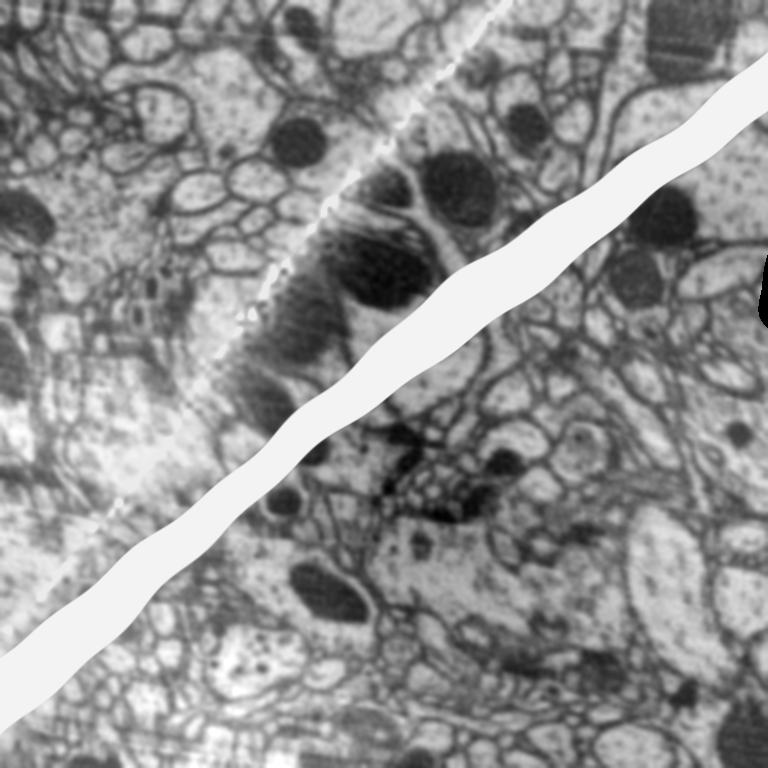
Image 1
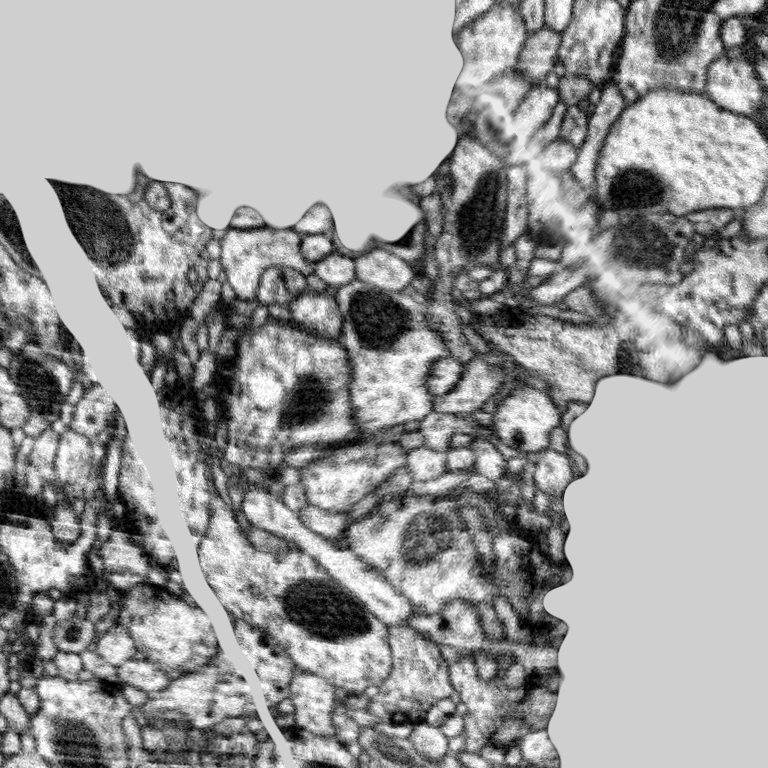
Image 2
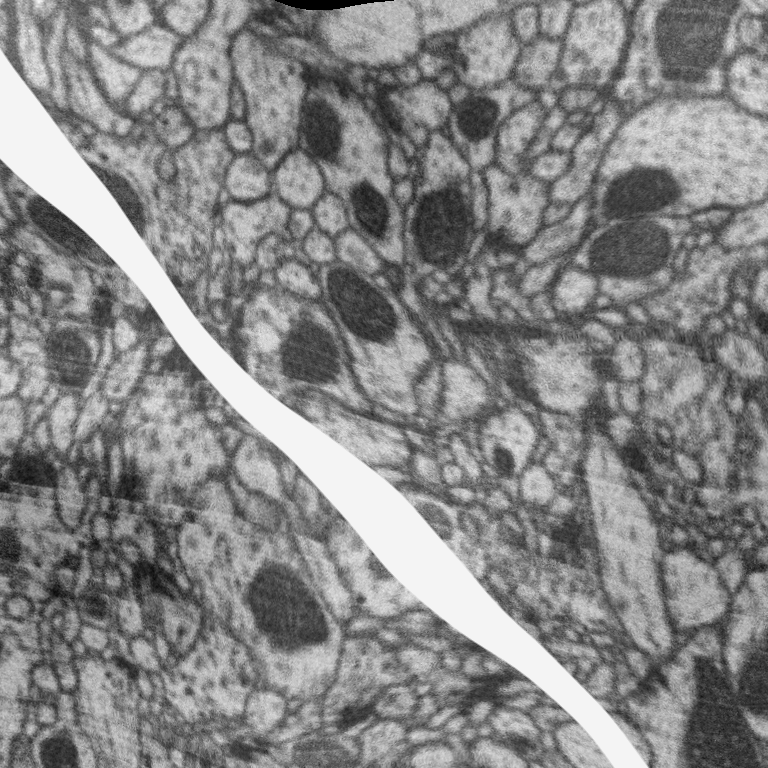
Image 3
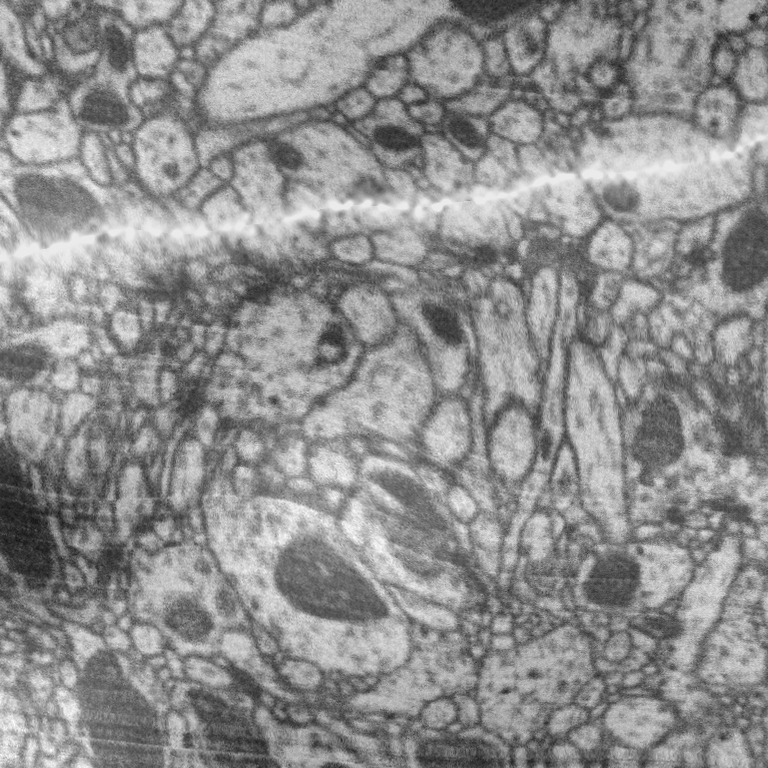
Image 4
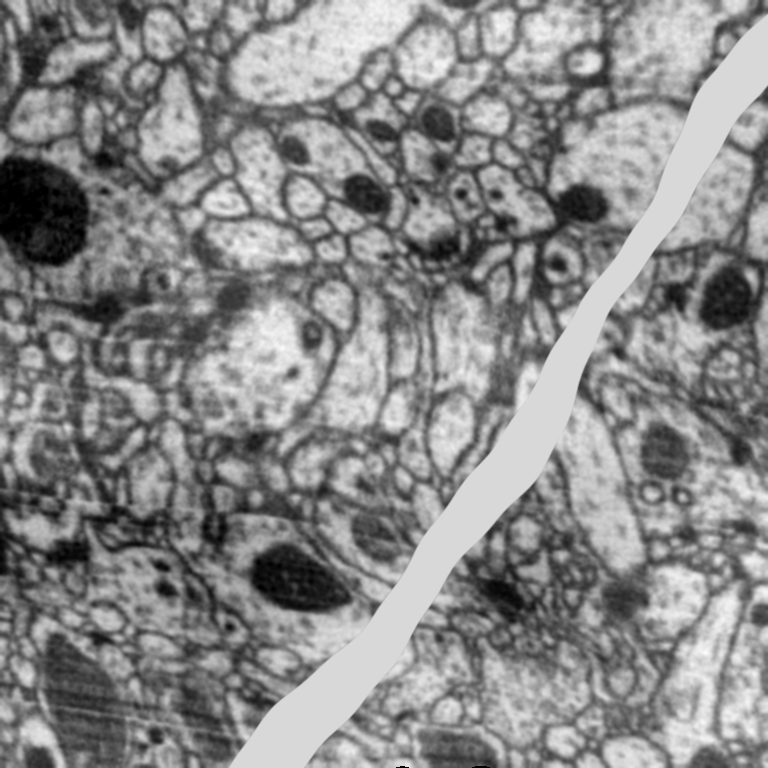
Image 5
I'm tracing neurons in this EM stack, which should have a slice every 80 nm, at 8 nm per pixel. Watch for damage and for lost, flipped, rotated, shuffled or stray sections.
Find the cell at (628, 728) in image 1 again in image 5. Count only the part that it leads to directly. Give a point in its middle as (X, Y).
(638, 762)

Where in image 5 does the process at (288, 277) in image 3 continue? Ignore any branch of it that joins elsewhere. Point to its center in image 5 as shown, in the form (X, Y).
(337, 301)

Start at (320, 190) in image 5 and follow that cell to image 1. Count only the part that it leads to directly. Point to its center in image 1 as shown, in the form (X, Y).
(255, 180)

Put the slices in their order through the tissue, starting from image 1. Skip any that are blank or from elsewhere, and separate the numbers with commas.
1, 3, 2, 5, 4

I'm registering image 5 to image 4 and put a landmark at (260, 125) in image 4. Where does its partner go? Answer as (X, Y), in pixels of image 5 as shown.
(263, 119)

